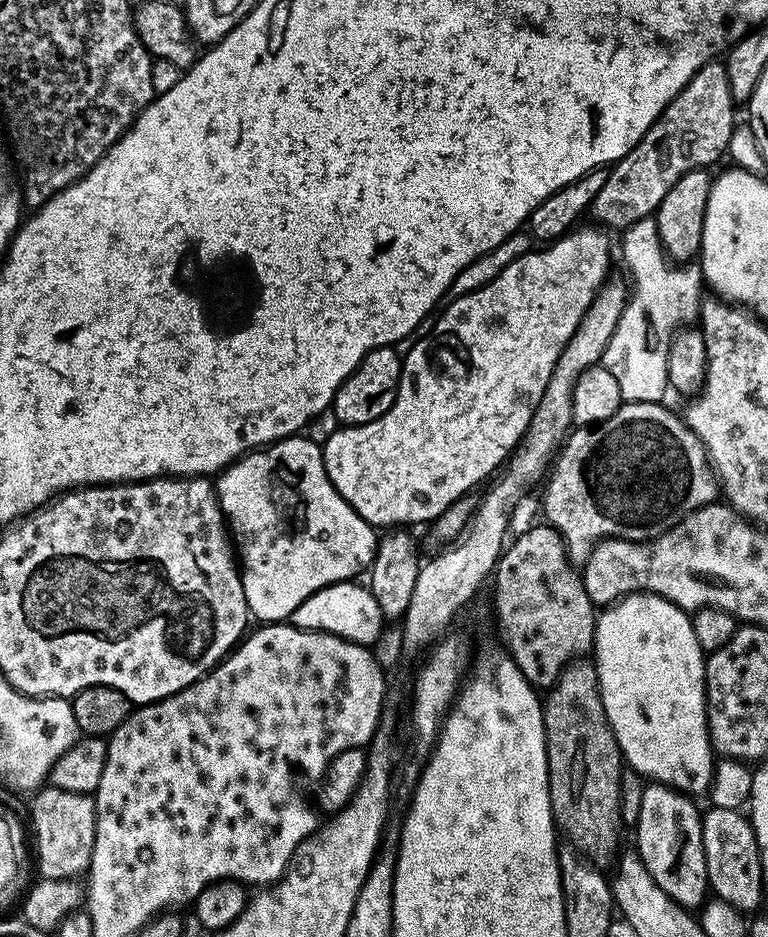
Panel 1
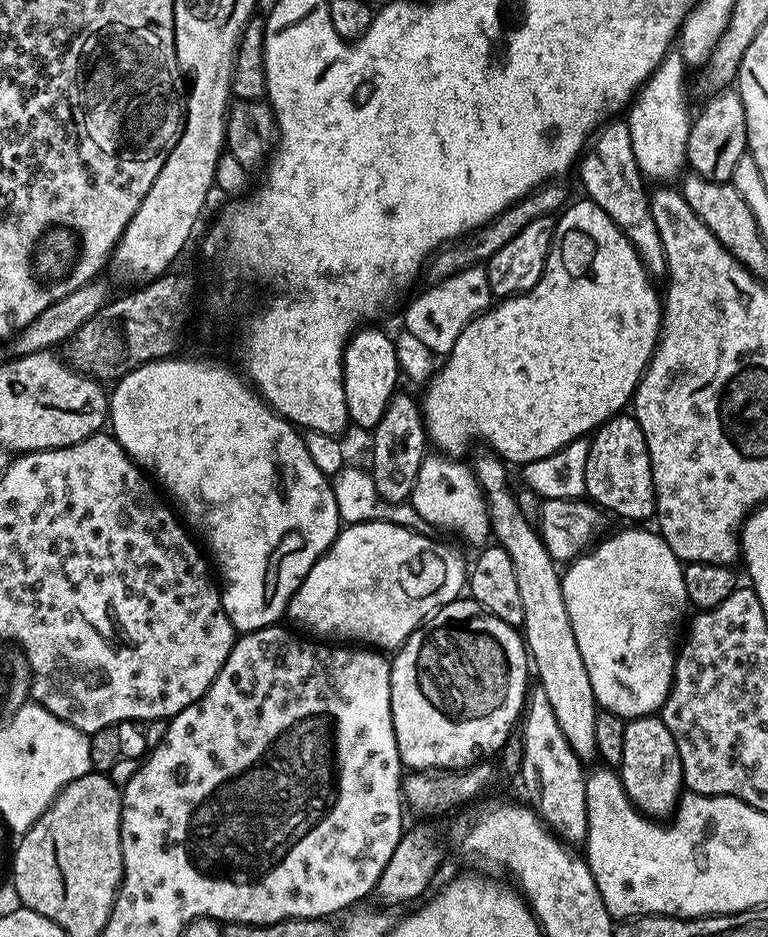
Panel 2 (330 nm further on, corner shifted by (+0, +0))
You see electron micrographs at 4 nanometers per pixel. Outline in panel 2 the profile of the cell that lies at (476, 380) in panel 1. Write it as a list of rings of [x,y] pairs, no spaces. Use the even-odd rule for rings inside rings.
[[[580,198],[577,204],[569,203],[559,213],[556,220],[556,235],[552,237],[552,248],[548,252],[548,261],[544,264],[544,273],[540,281],[529,292],[523,292],[521,296],[510,296],[493,303],[487,311],[484,311],[476,319],[465,326],[464,331],[458,336],[453,350],[446,356],[442,363],[435,369],[435,373],[428,380],[422,396],[422,411],[424,413],[424,426],[429,441],[441,453],[447,457],[460,458],[463,452],[471,446],[475,440],[481,440],[489,444],[495,455],[503,458],[509,465],[525,466],[536,459],[546,458],[556,451],[562,450],[568,443],[575,439],[582,439],[595,433],[596,429],[604,424],[612,416],[619,416],[624,408],[633,403],[636,387],[644,376],[652,362],[652,356],[656,352],[656,343],[660,341],[662,327],[662,296],[656,293],[653,277],[649,276],[640,261],[640,255],[636,253],[636,247],[628,241],[626,234],[606,214],[606,210],[594,203],[593,200]]]

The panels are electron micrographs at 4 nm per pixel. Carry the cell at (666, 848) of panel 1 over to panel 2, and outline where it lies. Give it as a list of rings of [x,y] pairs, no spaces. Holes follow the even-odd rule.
[[[659,715],[638,716],[627,721],[622,762],[618,771],[622,786],[636,805],[637,812],[653,818],[668,818],[676,811],[685,791],[682,758],[678,754],[674,734],[666,730]]]

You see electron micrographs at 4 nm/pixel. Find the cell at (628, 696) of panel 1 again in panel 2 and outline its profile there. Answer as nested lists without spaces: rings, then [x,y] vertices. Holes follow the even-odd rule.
[[[640,526],[625,528],[628,528],[625,532],[616,532],[613,536],[605,535],[595,547],[585,552],[583,556],[577,556],[563,569],[562,594],[566,598],[566,610],[570,614],[570,626],[574,626],[574,638],[578,638],[578,650],[582,653],[582,662],[586,662],[586,674],[590,674],[590,686],[594,686],[597,705],[605,712],[613,712],[625,718],[635,718],[659,713],[666,702],[668,691],[672,689],[672,672],[676,669],[678,651],[676,623],[684,616],[688,595],[684,581],[684,564],[674,554],[674,550],[670,550],[670,546],[666,546],[666,542],[655,531],[643,532],[640,529],[643,527]]]

